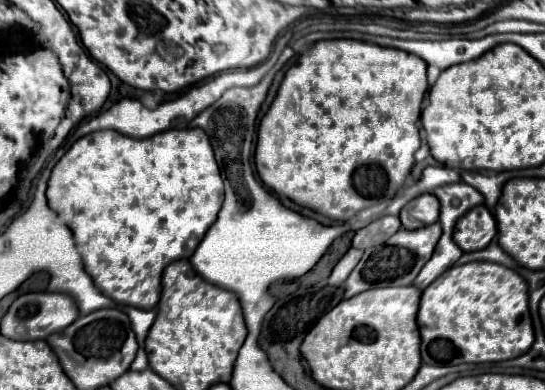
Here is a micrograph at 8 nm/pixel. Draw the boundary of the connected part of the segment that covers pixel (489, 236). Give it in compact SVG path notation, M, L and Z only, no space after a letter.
M485 205L467 211L455 225L453 239L463 251L485 249L497 235L497 223Z

